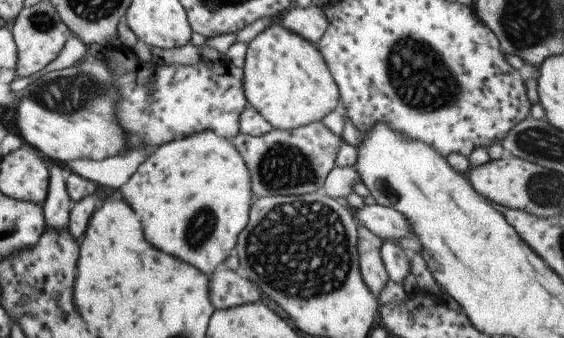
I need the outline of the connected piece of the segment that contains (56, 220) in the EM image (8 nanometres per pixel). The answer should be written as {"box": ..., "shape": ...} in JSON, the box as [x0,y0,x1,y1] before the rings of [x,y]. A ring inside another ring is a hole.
{"box":[43,162,73,229],"shape":[[[47,162],[48,186],[43,208],[43,221],[46,227],[63,229],[67,226],[68,215],[73,201],[65,187],[65,169],[58,162]]]}

